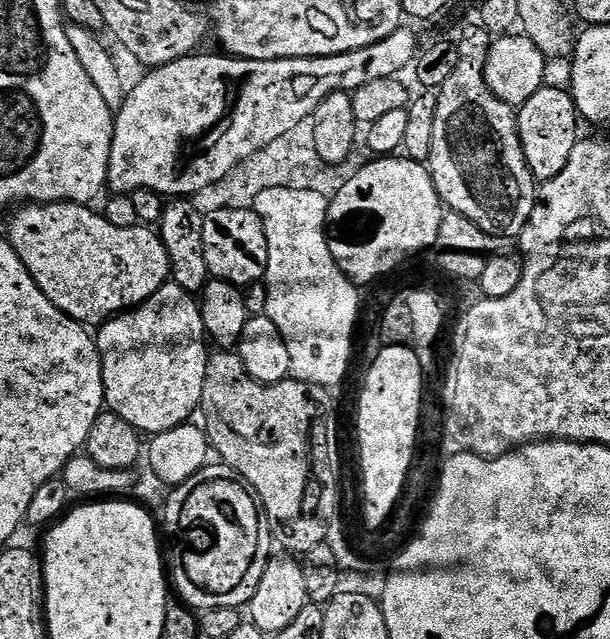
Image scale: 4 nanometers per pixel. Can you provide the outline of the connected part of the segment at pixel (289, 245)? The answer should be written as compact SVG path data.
M272 189L265 190L257 198L254 210L266 230L266 246L268 247L268 274L266 285L268 284L268 297L264 300L263 311L272 319L274 326L282 334L286 342L286 350L290 350L290 366L292 367L291 375L298 380L305 380L311 384L321 384L323 388L329 390L335 389L335 384L340 384L344 380L344 375L348 372L348 363L352 360L352 335L356 332L356 319L360 316L360 296L357 285L349 280L347 274L336 265L336 260L330 254L328 245L328 205L330 200L316 194L314 190L290 190L290 189Z

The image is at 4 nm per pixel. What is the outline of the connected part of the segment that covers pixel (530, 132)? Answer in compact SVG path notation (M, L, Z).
M551 86L539 88L529 100L519 105L516 125L520 131L526 162L537 181L549 180L566 170L566 162L570 162L570 150L574 150L578 139L576 120L576 103L572 101L571 91L565 89L563 92Z

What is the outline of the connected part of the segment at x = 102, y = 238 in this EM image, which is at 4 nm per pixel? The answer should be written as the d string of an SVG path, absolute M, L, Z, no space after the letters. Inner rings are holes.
M29 202L17 207L11 213L11 216L13 215L12 221L9 222L8 229L6 229L8 243L12 245L12 249L16 251L18 258L26 266L30 278L34 278L34 282L42 290L42 294L46 294L46 298L50 298L50 302L54 302L54 306L58 306L60 312L65 312L70 319L76 320L79 324L85 326L99 326L111 320L113 316L118 316L122 312L136 308L142 302L149 300L163 284L169 283L172 274L170 258L166 254L166 246L160 241L159 235L153 229L151 232L150 229L144 228L144 226L128 229L114 226L104 214L99 211L98 213L91 212L92 210L87 204L70 204L67 202L63 204L33 204Z

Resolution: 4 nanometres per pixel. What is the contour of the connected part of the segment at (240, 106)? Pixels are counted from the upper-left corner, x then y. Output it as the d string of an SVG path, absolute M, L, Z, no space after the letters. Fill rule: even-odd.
M401 26L382 42L337 56L241 60L227 54L200 55L183 56L160 68L145 71L134 91L125 95L124 104L115 113L112 125L107 187L113 188L113 193L136 194L139 188L145 188L163 198L191 198L198 190L226 178L244 159L293 129L302 118L315 112L328 95L335 92L351 94L358 86L366 86L366 82L399 77L400 71L417 59L418 47L415 34L408 26Z

